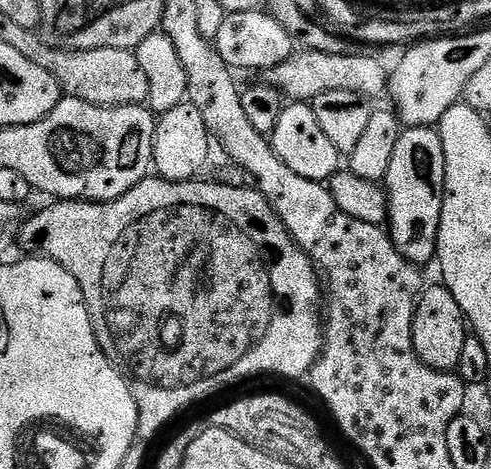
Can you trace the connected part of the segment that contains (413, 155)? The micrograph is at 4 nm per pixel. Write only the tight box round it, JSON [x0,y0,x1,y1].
[383,126,449,265]

